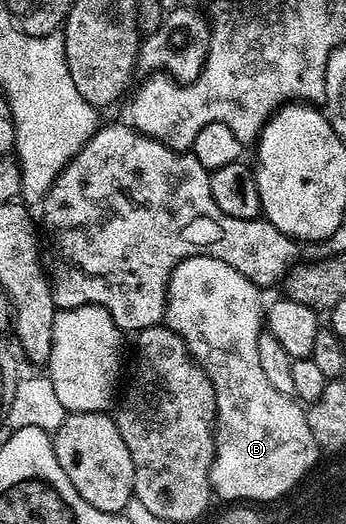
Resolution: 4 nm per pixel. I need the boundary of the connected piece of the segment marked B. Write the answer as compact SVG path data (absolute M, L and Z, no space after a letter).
M192 255L188 259L184 259L172 271L170 282L168 283L168 291L166 292L166 316L164 323L172 331L176 331L176 335L180 335L184 339L184 343L190 348L190 353L195 357L202 366L202 370L210 377L210 382L214 385L216 391L216 407L218 408L218 419L214 430L214 462L210 468L210 487L215 494L218 493L223 497L226 503L268 503L277 493L282 493L283 489L290 486L291 482L298 478L299 475L306 475L311 472L320 458L320 450L316 439L312 439L312 431L308 427L308 419L306 418L306 409L293 396L282 394L272 384L268 383L268 378L264 375L263 368L260 367L259 352L257 350L257 340L264 331L264 304L262 305L263 290L257 285L253 285L244 275L240 275L240 271L236 271L236 267L230 267L228 263L224 263L224 259L216 259L208 255Z

